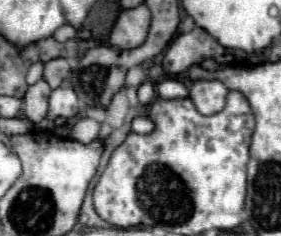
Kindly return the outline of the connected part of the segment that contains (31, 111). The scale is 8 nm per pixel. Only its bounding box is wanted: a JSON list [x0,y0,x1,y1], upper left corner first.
[23,79,49,123]

